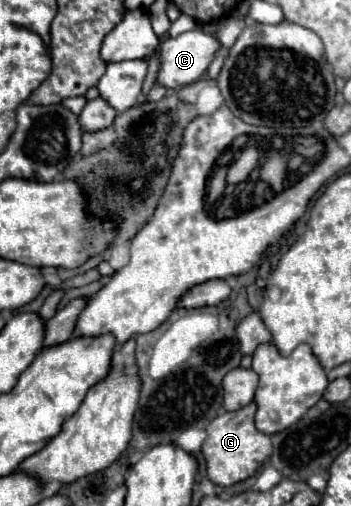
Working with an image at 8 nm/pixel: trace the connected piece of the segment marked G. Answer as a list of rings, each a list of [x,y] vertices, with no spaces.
[[[250,405],[234,413],[226,411],[226,413],[216,415],[208,423],[206,435],[208,437],[202,443],[202,455],[206,459],[206,473],[210,481],[220,487],[230,487],[230,485],[236,485],[238,481],[252,477],[272,453],[270,437],[266,433],[260,433],[254,427],[254,411]]]

